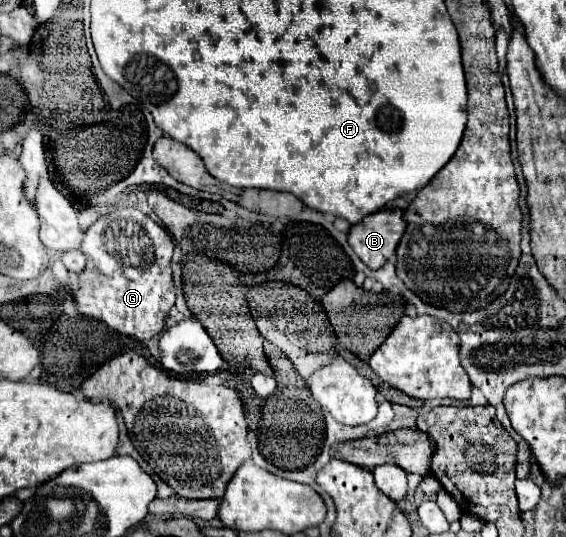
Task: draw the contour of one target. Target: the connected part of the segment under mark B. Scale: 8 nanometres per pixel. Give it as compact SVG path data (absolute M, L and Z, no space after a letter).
M381 210L381 212L375 212L369 218L365 216L365 220L361 224L351 226L351 230L349 230L349 246L353 248L353 252L371 270L377 270L377 268L381 268L395 254L395 248L397 248L401 236L403 236L403 232L405 232L403 212L401 210Z

